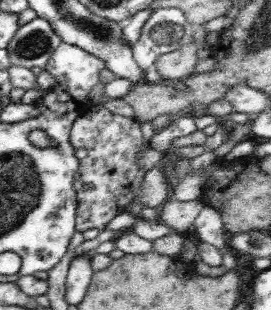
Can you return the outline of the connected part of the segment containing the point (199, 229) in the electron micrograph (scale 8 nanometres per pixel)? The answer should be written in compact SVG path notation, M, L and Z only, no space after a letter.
M203 207L193 227L199 235L199 241L213 245L221 253L221 264L231 269L235 264L235 257L229 247L220 214L215 209Z

